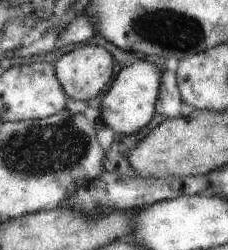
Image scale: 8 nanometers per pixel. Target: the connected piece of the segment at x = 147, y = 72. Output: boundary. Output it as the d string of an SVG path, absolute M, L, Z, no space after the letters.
M136 61L132 65L127 63L101 101L98 119L115 132L126 136L145 128L155 118L156 104L160 98L164 76L163 70L160 62Z

